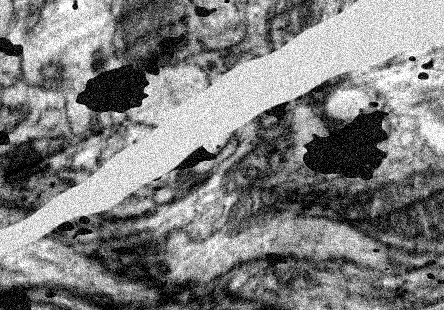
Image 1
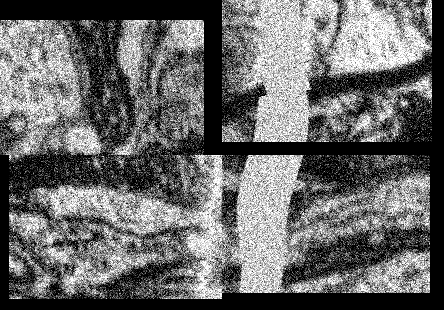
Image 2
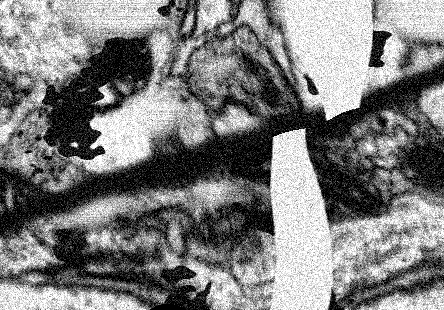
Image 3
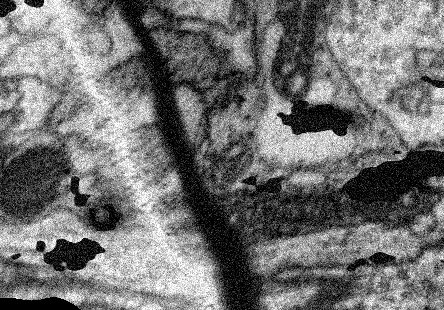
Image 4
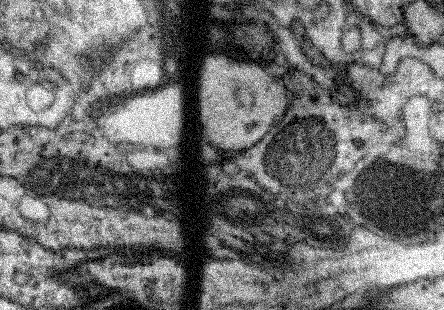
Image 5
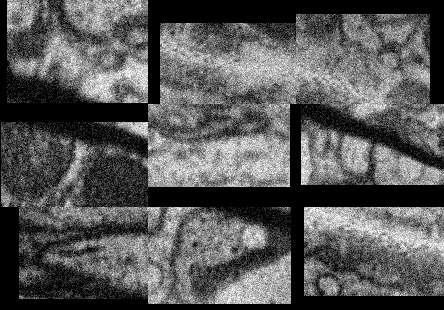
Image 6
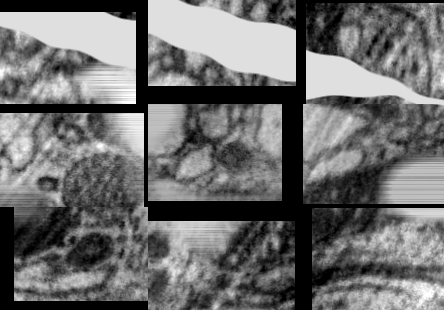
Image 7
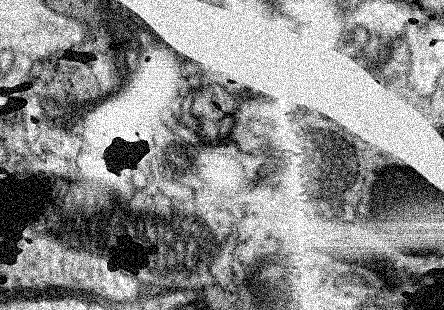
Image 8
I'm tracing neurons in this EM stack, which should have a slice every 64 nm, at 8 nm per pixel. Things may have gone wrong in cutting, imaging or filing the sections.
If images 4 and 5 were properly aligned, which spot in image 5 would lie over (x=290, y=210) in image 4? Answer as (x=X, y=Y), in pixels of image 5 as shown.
(x=162, y=190)

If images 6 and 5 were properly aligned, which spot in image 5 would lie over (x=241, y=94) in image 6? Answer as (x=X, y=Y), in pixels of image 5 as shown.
(x=339, y=289)

